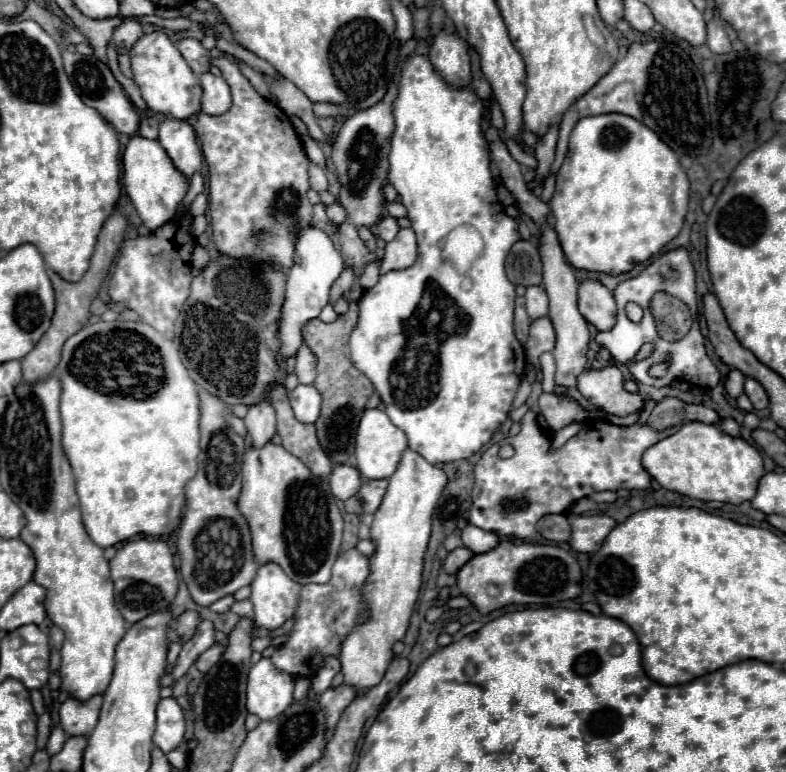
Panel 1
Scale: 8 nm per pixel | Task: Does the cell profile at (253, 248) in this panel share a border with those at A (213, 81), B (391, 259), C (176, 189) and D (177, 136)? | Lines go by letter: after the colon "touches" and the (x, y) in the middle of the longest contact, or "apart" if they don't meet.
A: touches (231, 97)
B: apart
C: apart
D: touches (200, 146)

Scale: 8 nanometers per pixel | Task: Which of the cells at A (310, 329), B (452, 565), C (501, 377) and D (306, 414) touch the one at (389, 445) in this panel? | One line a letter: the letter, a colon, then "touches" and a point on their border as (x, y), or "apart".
A: touches (356, 430)
B: apart
C: touches (398, 427)
D: apart

